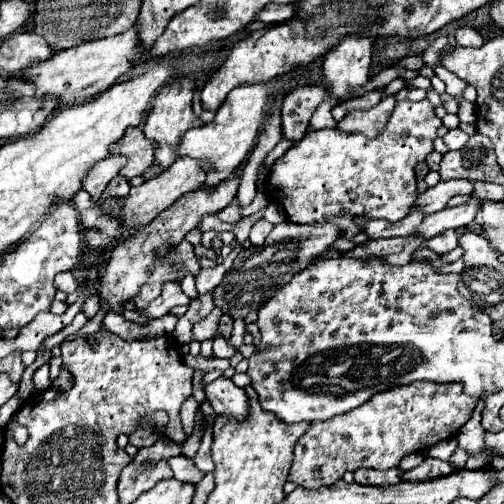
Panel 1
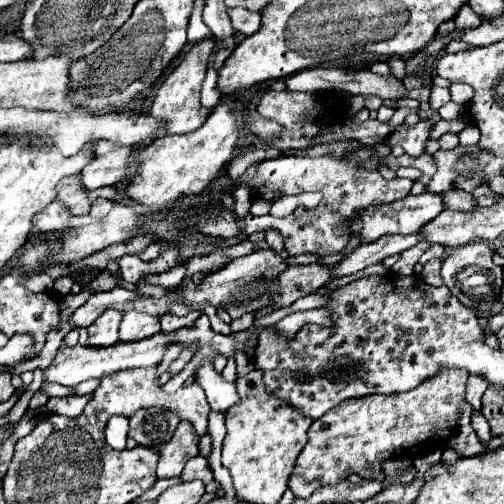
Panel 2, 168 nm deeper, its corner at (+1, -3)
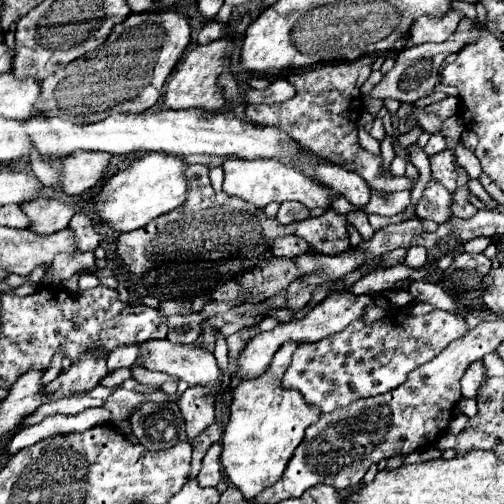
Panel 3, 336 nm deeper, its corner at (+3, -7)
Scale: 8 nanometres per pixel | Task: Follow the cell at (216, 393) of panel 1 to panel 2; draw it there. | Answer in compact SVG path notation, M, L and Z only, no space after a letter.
M212 362L204 364L198 372L196 372L196 382L204 388L208 404L212 410L218 412L226 412L230 406L238 404L240 396L236 392L236 384L234 382L226 382L212 366Z

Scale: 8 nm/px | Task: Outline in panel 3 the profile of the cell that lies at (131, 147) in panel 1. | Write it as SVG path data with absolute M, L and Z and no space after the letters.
M72 152L72 156L66 156L62 160L62 174L60 174L60 190L66 196L78 196L86 190L90 190L92 186L98 184L98 178L106 172L108 164L110 164L112 154L108 152Z

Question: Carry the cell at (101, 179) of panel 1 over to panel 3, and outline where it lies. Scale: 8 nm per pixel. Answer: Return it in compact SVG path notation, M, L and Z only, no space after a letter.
M38 198L28 200L28 204L22 204L20 208L28 216L28 228L32 228L32 232L60 232L74 216L74 208L60 200Z

